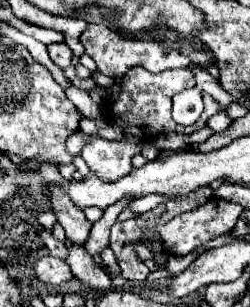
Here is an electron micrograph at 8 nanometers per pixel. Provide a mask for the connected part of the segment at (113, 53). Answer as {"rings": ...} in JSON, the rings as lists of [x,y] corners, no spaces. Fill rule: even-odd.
{"rings":[[[89,23],[87,29],[81,33],[81,43],[85,47],[85,53],[97,63],[97,69],[103,75],[111,75],[111,77],[123,77],[127,69],[141,65],[145,69],[153,69],[151,73],[161,73],[167,69],[175,69],[175,67],[187,67],[191,63],[191,59],[183,57],[181,53],[177,53],[175,49],[165,49],[157,43],[147,43],[147,41],[137,41],[137,39],[125,39],[119,33],[111,31],[105,25],[99,23]]]}

